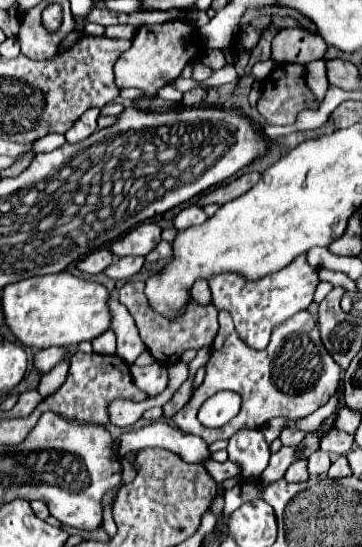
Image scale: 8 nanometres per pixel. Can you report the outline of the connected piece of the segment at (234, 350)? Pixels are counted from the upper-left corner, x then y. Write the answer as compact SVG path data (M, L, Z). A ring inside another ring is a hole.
M229 312L218 314L219 330L210 360L206 362L206 376L202 386L196 390L194 398L176 412L170 422L178 426L182 432L200 436L206 444L216 440L228 440L236 430L248 426L260 430L270 418L274 416L288 416L288 418L306 418L324 406L330 396L336 392L340 380L340 366L324 348L318 326L308 312L298 312L292 316L292 324L280 324L272 330L272 338L266 350L252 350L244 346L240 336L236 334L233 320ZM218 390L232 390L240 394L242 408L228 424L220 428L206 428L198 422L196 414L198 408Z

